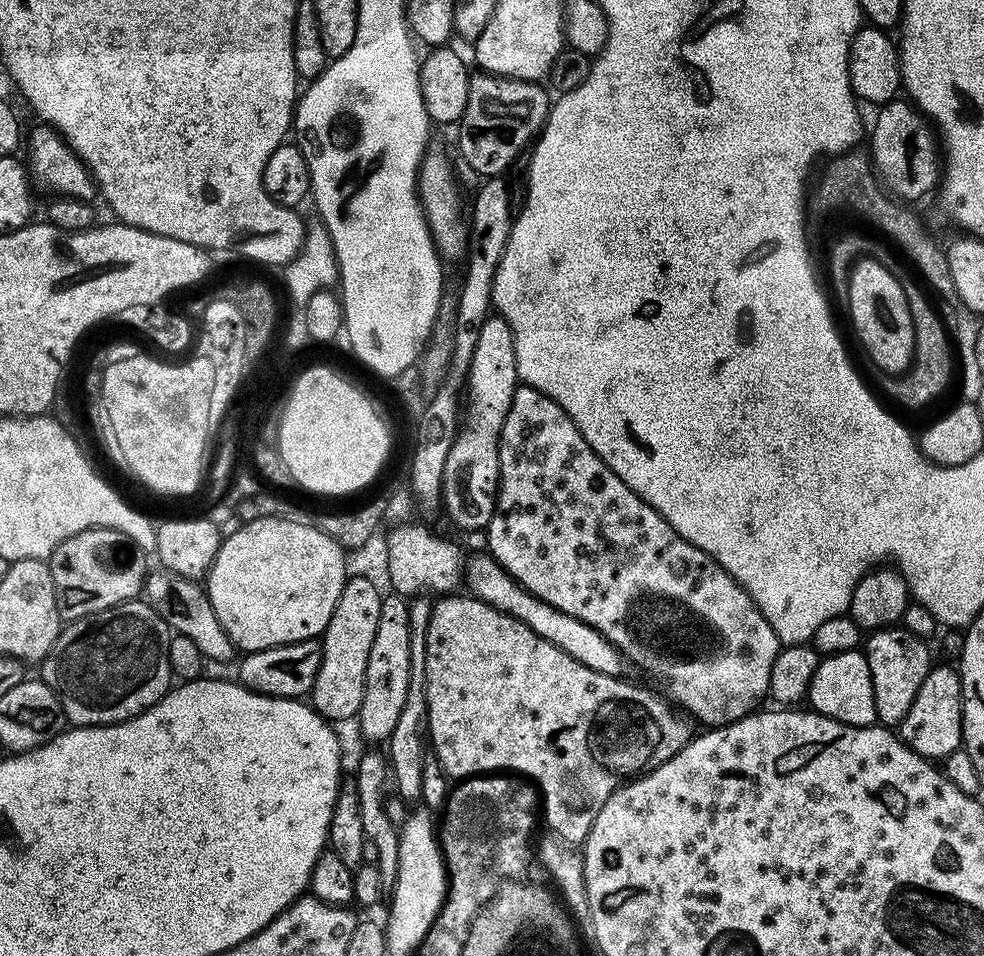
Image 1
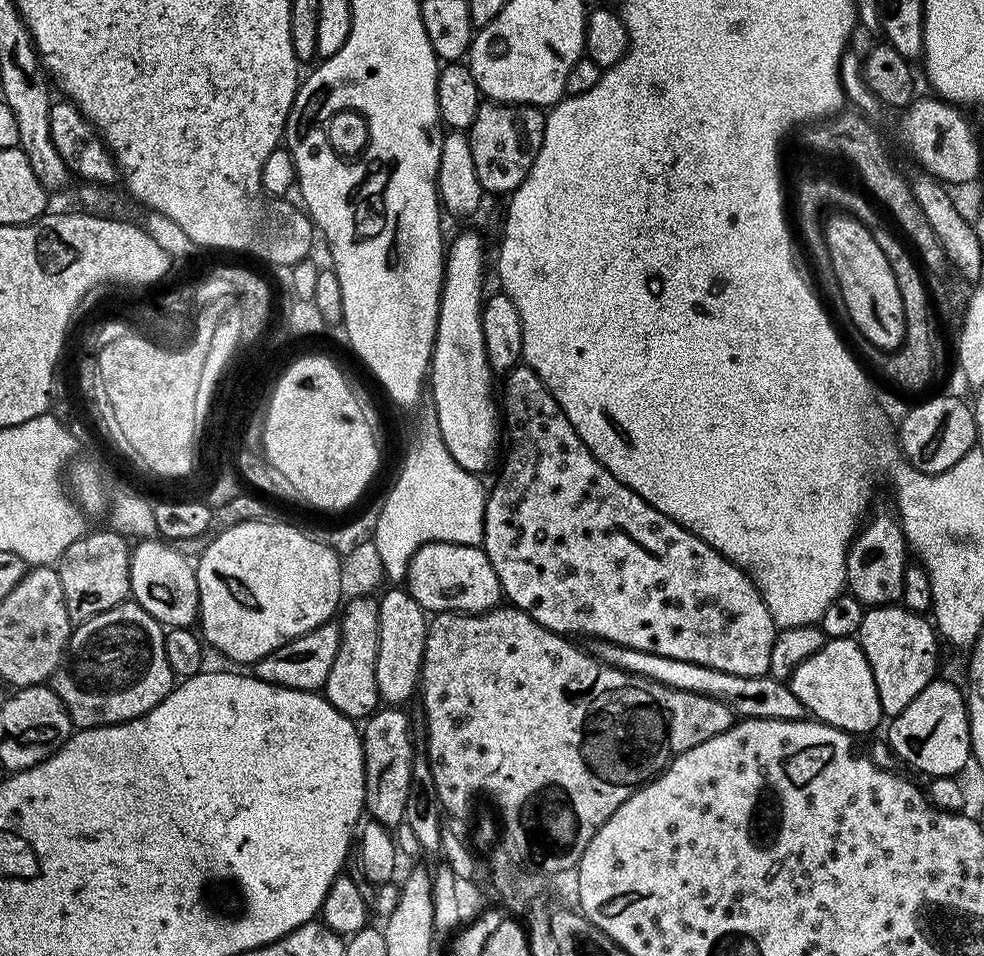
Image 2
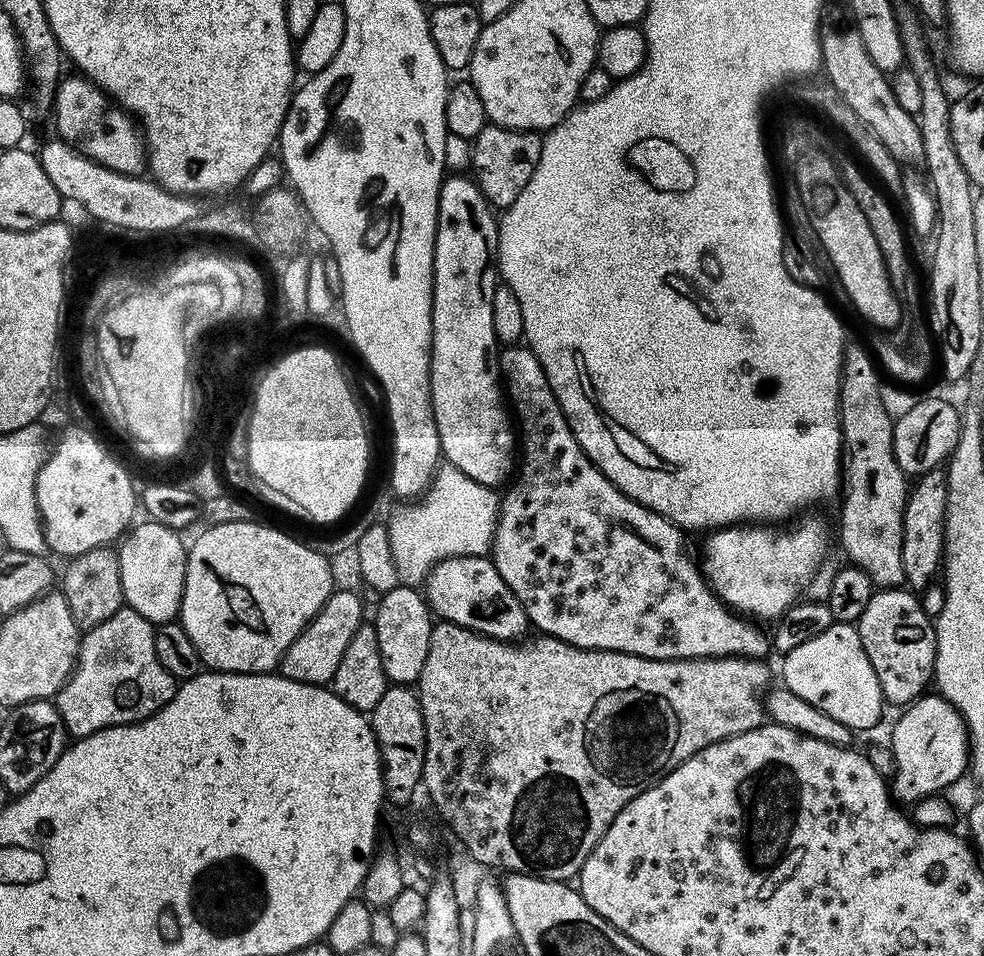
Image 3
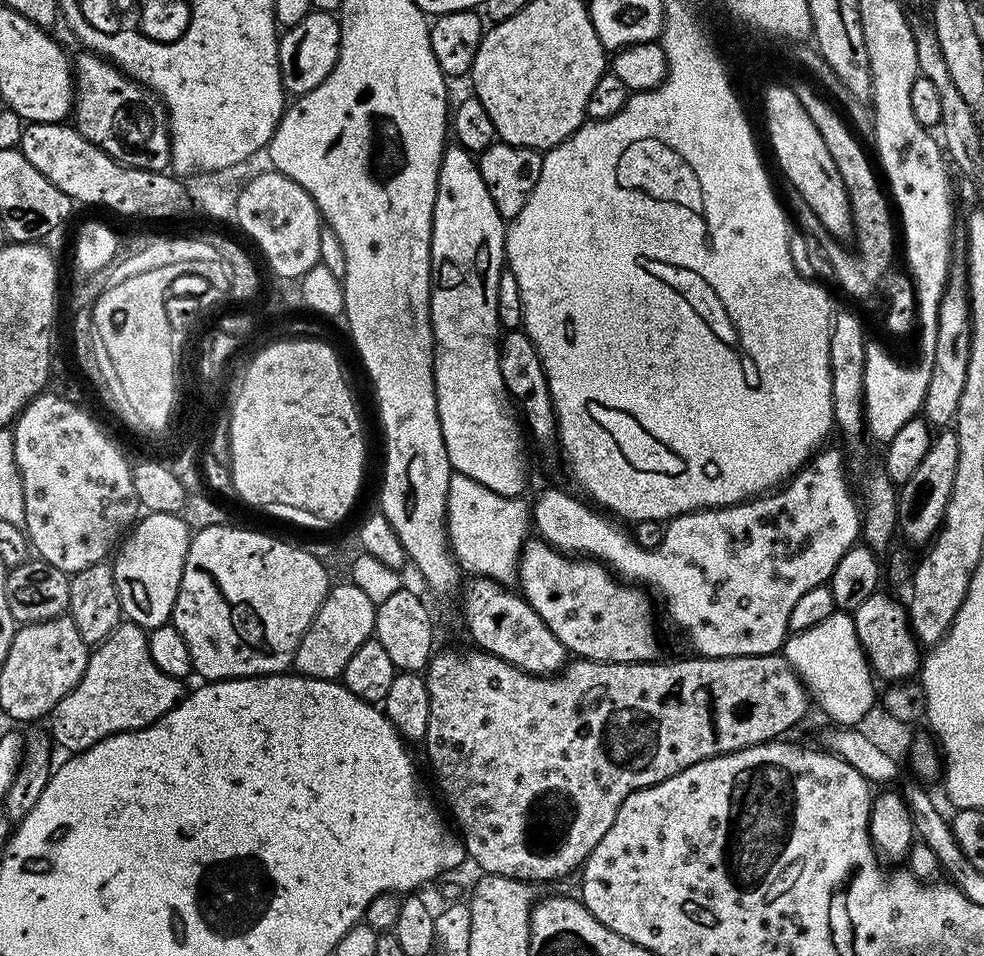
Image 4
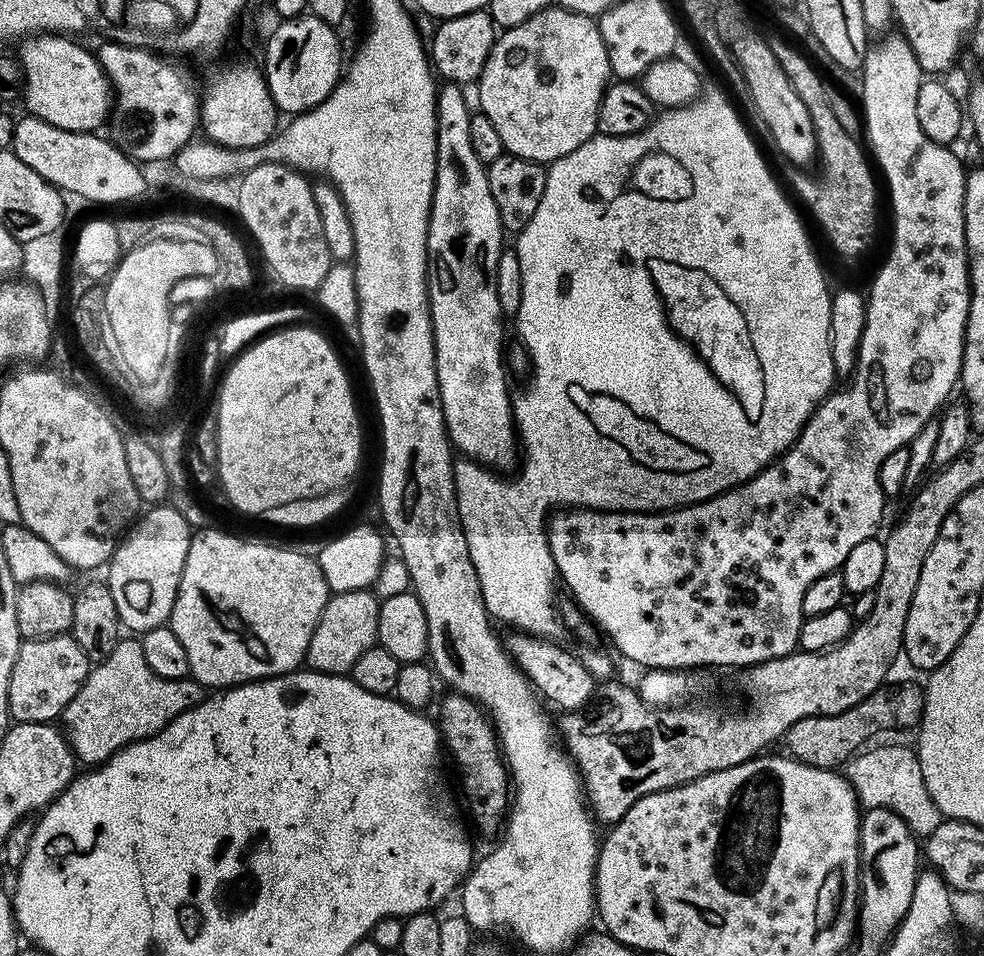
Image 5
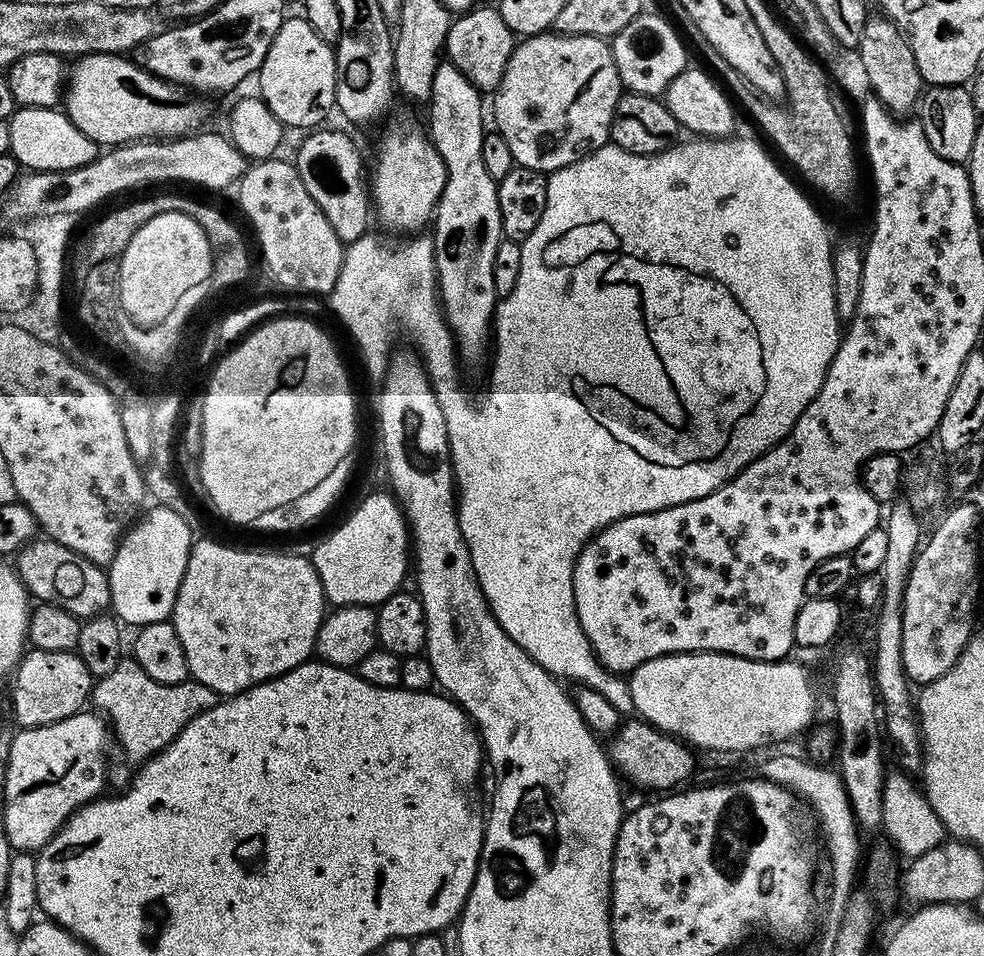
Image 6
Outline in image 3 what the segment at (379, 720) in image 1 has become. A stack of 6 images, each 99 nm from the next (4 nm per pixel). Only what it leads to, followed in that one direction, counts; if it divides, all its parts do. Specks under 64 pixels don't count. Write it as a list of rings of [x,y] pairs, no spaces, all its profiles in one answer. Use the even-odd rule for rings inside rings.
[[[399,586],[383,593],[374,609],[376,609],[374,627],[378,634],[378,651],[382,654],[382,670],[386,670],[386,678],[392,684],[415,685],[422,674],[422,666],[426,666],[426,650],[430,650],[430,634],[434,627],[434,613],[429,607],[425,593],[412,586]]]

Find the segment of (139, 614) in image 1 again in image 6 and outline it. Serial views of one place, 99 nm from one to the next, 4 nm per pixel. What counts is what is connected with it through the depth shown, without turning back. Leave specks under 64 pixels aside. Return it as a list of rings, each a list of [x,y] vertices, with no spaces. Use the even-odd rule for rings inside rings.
[[[131,658],[121,659],[110,674],[99,677],[95,681],[91,703],[97,713],[103,714],[114,733],[114,740],[120,743],[124,756],[135,762],[147,762],[151,756],[160,751],[188,725],[198,714],[210,710],[218,703],[218,694],[210,690],[210,686],[197,684],[191,679],[181,684],[163,684],[154,682],[142,666]]]

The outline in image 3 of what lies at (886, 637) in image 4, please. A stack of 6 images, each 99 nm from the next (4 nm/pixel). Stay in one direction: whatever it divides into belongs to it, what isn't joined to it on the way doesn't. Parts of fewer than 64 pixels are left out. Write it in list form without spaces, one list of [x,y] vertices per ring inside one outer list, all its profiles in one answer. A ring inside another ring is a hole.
[[[904,586],[873,591],[856,629],[887,703],[907,706],[929,691],[936,671],[936,626],[915,591]]]

